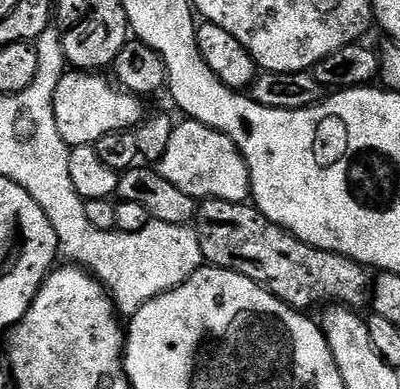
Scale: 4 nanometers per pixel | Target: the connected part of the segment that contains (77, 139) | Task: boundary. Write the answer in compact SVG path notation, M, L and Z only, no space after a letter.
M68 72L56 84L54 115L56 128L67 146L93 146L108 132L130 130L144 117L143 99L133 92L119 88L109 77L98 72Z

